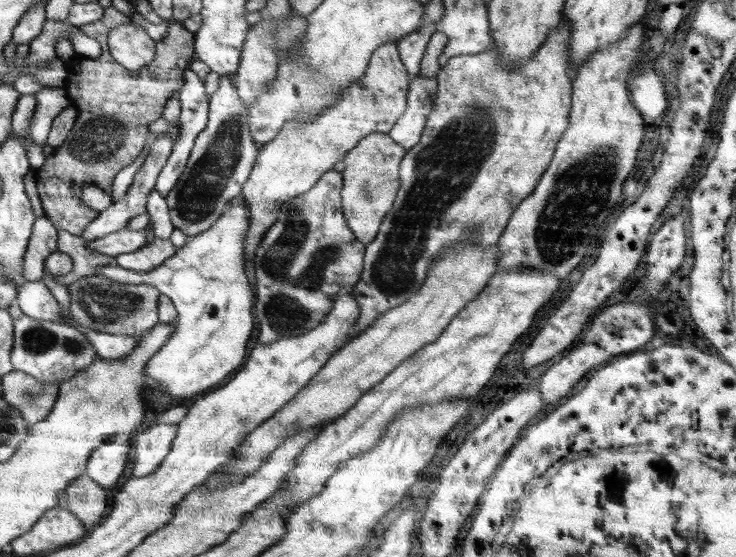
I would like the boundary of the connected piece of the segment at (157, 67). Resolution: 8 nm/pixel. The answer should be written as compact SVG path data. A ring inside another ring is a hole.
M112 6L104 10L104 16L100 20L79 27L86 36L99 42L102 52L94 58L79 56L80 67L78 70L76 69L76 60L72 60L72 71L67 76L64 89L71 99L72 106L78 112L74 127L71 128L64 143L56 148L55 154L45 160L41 168L33 171L44 215L50 218L50 222L58 230L65 230L79 237L82 236L84 228L96 219L99 213L98 210L90 209L82 202L82 188L86 184L98 186L112 197L111 185L114 178L118 172L129 166L142 153L149 134L149 125L163 118L163 110L168 99L172 92L178 91L178 88L183 85L184 71L195 58L194 33L186 30L181 22L171 20L168 22L168 33L160 41L155 41L154 60L138 71L124 68L112 58L107 38L111 30L118 26L124 26L128 22L130 22L129 16Z

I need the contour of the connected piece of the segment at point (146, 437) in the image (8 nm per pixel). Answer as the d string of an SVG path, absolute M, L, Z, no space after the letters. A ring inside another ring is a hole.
M155 424L146 430L134 434L132 452L134 452L134 468L132 477L140 478L152 474L170 452L172 441L176 438L178 424Z

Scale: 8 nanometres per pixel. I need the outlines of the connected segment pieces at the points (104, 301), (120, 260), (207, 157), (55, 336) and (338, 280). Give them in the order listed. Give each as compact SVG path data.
M92 275L68 285L70 314L85 328L115 335L141 337L159 322L158 296L161 292L150 284L126 284Z
M155 238L150 245L137 249L132 253L125 253L116 258L116 264L134 272L150 272L162 262L176 253L176 248L167 240Z
M221 75L218 88L209 100L207 126L197 135L176 187L165 196L172 226L188 238L210 228L227 204L239 199L259 153L248 126L247 106L240 100L229 75Z
M10 303L7 308L13 320L13 347L11 352L11 363L13 370L26 372L34 376L40 382L58 382L60 384L68 378L72 378L76 372L88 368L98 353L88 343L88 339L78 331L76 327L66 323L54 323L42 319L33 319L26 316L16 305Z
M333 169L324 172L308 192L286 199L280 205L280 214L276 217L276 223L264 233L253 258L256 294L258 294L253 315L260 326L258 343L272 343L282 337L298 337L308 333L332 311L338 291L350 292L360 280L365 245L356 239L356 235L346 224L341 203L342 187L343 175L340 172Z

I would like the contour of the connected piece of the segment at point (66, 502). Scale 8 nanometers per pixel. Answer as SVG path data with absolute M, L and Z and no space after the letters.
M82 474L65 488L58 505L68 508L82 522L85 530L92 530L104 520L106 492L92 478Z

